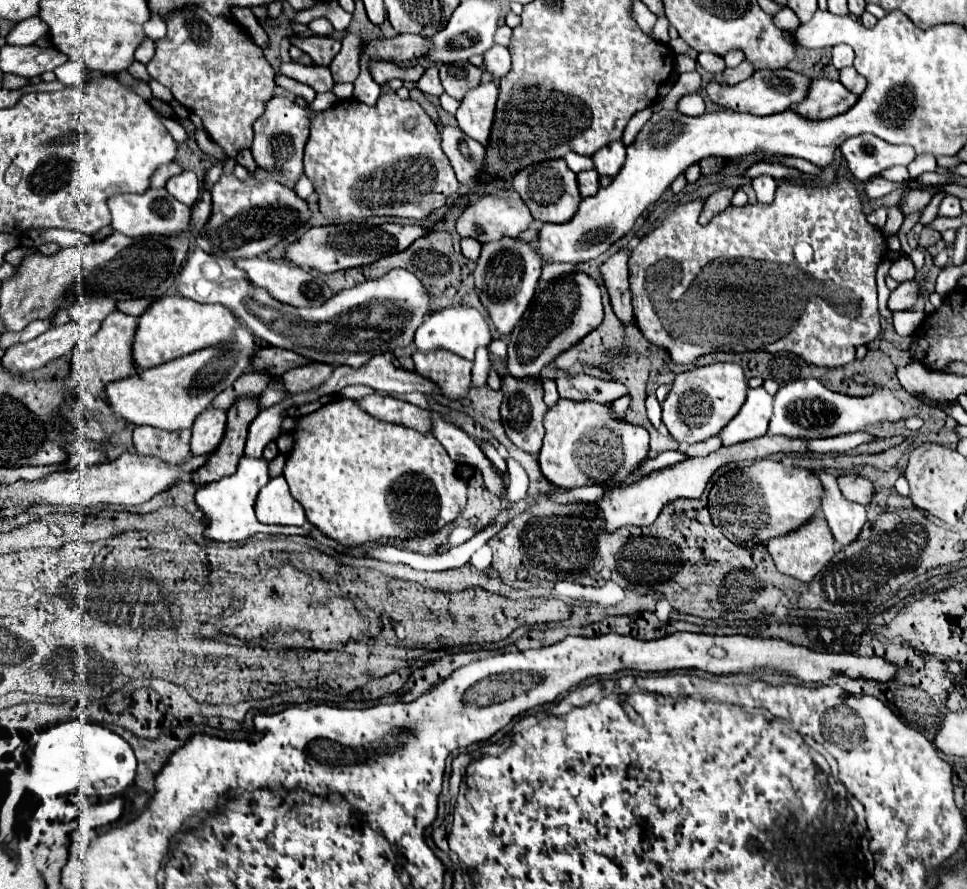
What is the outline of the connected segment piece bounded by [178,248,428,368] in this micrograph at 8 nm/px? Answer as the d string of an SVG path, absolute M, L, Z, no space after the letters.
M196 248L188 256L178 276L178 294L202 304L220 302L228 306L258 338L276 348L298 352L308 360L346 364L350 368L360 368L376 354L408 346L414 330L428 316L428 294L424 286L414 274L402 268L342 290L322 306L294 308L280 304L266 290L250 284L246 272L236 268L230 258L216 258L202 248Z

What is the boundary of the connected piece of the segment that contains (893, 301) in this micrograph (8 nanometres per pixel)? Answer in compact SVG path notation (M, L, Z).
M908 280L908 282L902 282L892 294L890 294L890 300L888 300L888 308L892 312L896 310L910 310L916 300L920 296L920 286L918 286L918 280Z

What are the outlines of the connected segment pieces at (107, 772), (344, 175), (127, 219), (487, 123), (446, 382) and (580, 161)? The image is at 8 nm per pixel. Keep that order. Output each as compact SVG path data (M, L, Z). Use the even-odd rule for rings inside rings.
M68 720L40 734L34 734L28 762L32 766L26 764L18 776L28 792L40 798L54 798L76 792L84 796L112 798L132 786L138 774L138 760L134 750L122 736L100 724L82 720Z
M384 92L376 106L366 106L350 98L314 114L310 120L310 138L304 150L304 172L314 182L320 198L320 212L326 218L400 216L422 220L434 210L442 208L446 200L460 190L450 160L440 148L436 124L416 100L400 100L396 92Z
M148 188L144 194L116 194L108 200L108 208L112 214L112 228L124 236L136 238L146 234L178 234L186 230L190 222L190 208L178 200L174 200L164 188L154 190Z
M480 82L478 88L466 92L456 120L464 134L472 136L480 144L488 144L492 120L494 120L494 106L496 106L498 86L494 82Z
M442 348L434 352L414 352L416 372L424 378L434 380L448 398L464 398L470 390L472 362L454 356Z
M568 152L566 156L564 156L564 160L566 160L566 164L568 164L568 168L572 170L572 172L582 172L582 170L588 170L588 168L594 168L594 164L592 164L592 158L586 158L586 156L578 156L576 152Z

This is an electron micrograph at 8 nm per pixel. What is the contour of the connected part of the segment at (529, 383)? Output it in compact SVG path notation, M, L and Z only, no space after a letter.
M490 354L490 360L492 360L492 368L496 372L504 370L502 374L502 392L504 392L504 402L502 402L502 408L500 408L500 414L502 414L502 424L504 424L504 430L508 434L508 438L522 450L530 452L530 454L538 454L540 448L542 448L542 440L544 440L544 414L548 410L548 406L544 404L542 400L542 384L536 380L536 378L528 378L526 380L514 380L514 376L510 376L508 372L508 360L500 360L498 356Z

